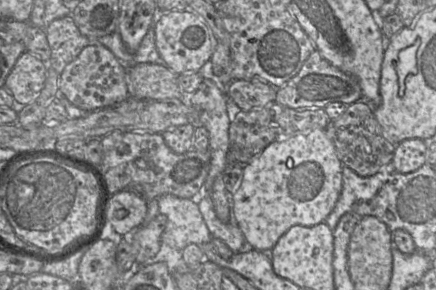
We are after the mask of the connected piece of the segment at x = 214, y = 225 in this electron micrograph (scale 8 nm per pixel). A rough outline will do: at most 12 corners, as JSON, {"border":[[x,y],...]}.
{"border":[[211,196],[198,206],[212,236],[233,253],[246,243],[239,226],[217,217]]}

